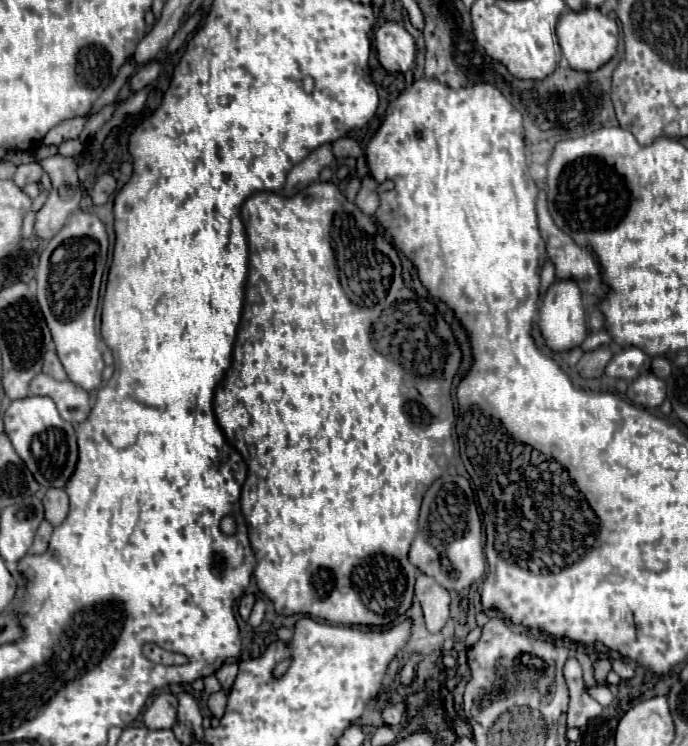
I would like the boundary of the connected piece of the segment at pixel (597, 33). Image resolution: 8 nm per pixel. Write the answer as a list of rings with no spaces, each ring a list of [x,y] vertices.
[[[584,6],[582,10],[564,12],[558,18],[556,34],[558,34],[560,48],[568,64],[574,70],[584,70],[584,72],[592,72],[594,68],[600,68],[602,64],[606,64],[606,60],[614,56],[616,44],[618,44],[616,20],[610,18],[608,14],[602,14],[600,8],[594,8],[594,6]]]

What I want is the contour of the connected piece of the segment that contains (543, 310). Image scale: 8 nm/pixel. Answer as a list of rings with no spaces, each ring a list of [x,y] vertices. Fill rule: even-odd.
[[[554,280],[554,284],[550,286],[550,291],[546,293],[542,299],[540,306],[540,330],[542,336],[546,338],[546,344],[556,350],[568,350],[572,346],[580,346],[588,334],[586,328],[586,318],[582,308],[582,294],[578,284],[574,280]]]

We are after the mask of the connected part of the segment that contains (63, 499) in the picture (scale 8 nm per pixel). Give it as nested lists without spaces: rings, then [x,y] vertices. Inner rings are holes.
[[[64,488],[46,490],[46,494],[42,498],[42,504],[46,508],[46,520],[52,526],[58,526],[66,520],[68,510],[70,510],[70,500],[68,500],[68,494],[66,494]]]

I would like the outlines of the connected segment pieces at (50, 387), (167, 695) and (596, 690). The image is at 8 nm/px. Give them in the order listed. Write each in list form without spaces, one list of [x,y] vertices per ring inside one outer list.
[[[40,372],[30,382],[30,394],[50,396],[66,422],[78,424],[90,414],[90,394],[70,380],[58,382],[52,376]]]
[[[160,692],[154,696],[152,704],[144,710],[142,718],[146,728],[150,730],[164,730],[172,728],[178,712],[178,698],[172,692]]]
[[[602,684],[602,686],[594,686],[594,688],[588,688],[588,694],[590,694],[594,700],[598,700],[602,706],[610,706],[612,700],[614,700],[614,694],[610,692],[610,688],[608,688],[606,684]]]

